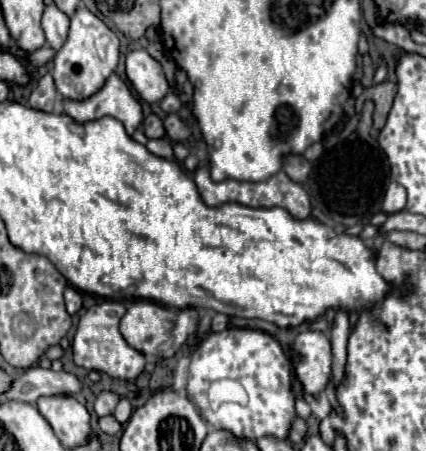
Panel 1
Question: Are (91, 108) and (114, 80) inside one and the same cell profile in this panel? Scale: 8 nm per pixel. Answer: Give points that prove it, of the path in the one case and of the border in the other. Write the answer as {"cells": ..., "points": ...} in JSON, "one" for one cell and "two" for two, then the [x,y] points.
{"cells":"one","points":[[96,100]]}

